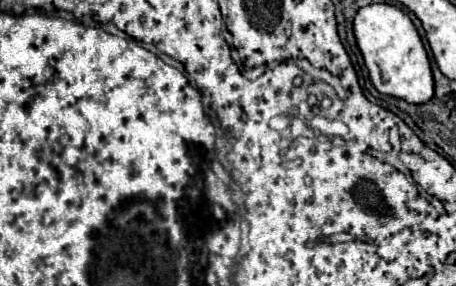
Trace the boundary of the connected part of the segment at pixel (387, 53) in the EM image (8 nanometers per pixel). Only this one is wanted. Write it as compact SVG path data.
M370 4L358 10L354 18L354 36L364 56L374 88L382 94L402 98L410 104L424 104L434 94L434 78L422 38L400 8L392 4Z

